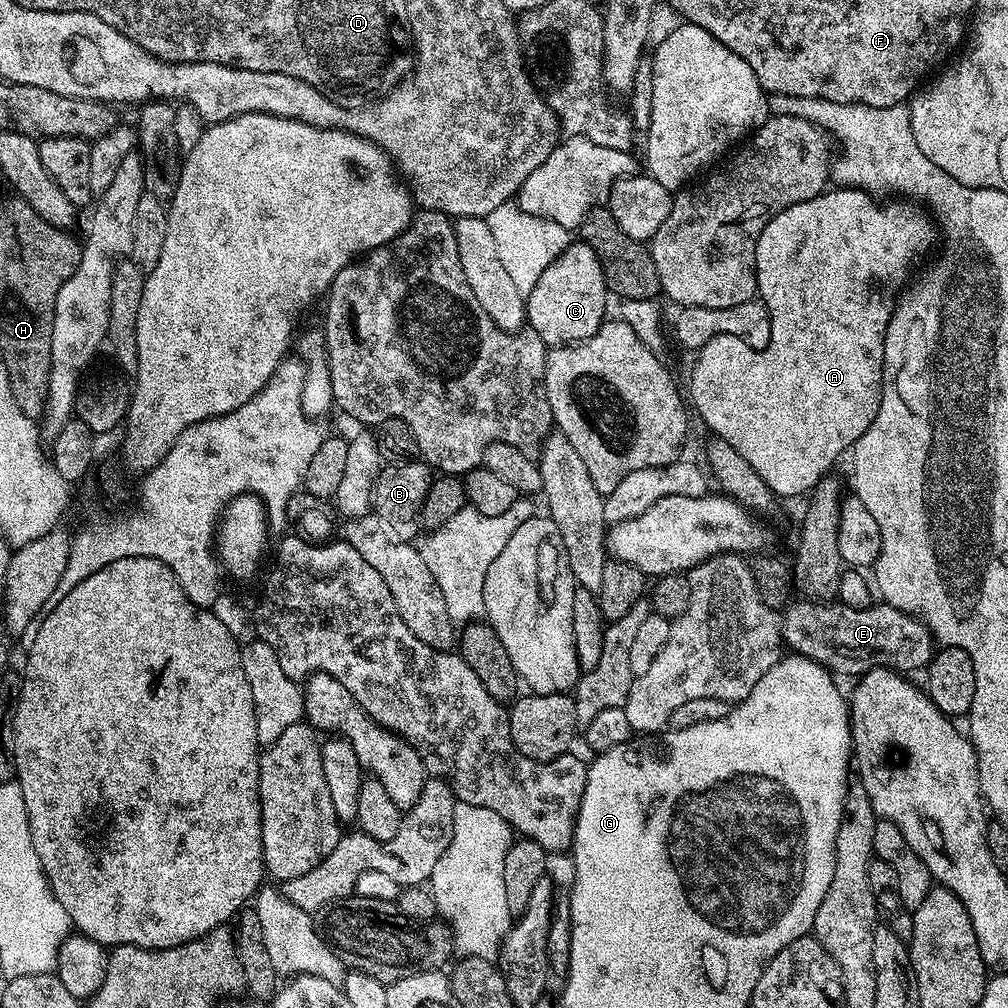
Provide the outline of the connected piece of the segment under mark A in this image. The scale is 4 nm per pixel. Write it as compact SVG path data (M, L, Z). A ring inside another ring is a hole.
M836 186L836 187L833 187L833 188L832 188L832 189L831 189L831 190L825 190L825 191L823 191L823 192L821 192L821 193L820 193L820 195L818 195L818 196L815 196L815 197L814 197L814 198L810 198L810 199L809 199L809 200L807 200L807 201L806 201L806 202L798 202L798 203L797 203L797 204L795 204L795 205L794 205L794 206L790 206L790 207L789 207L789 208L783 208L783 210L781 210L781 212L780 212L780 213L779 213L779 214L777 214L777 215L776 215L776 216L775 216L775 218L774 218L774 219L772 219L772 220L771 220L771 221L770 221L770 223L769 223L769 224L767 224L767 226L765 226L765 228L764 228L764 229L763 229L763 230L762 230L762 234L761 234L761 235L760 235L760 237L759 237L759 238L758 238L758 242L757 242L757 243L756 243L756 290L757 290L757 293L758 293L758 296L759 296L759 299L761 299L761 300L763 300L763 302L764 302L764 304L765 304L765 305L766 305L766 306L767 306L767 308L768 308L768 313L769 313L769 314L770 314L770 322L771 322L771 323L772 323L772 333L771 333L771 334L770 334L770 338L769 338L769 339L768 339L768 342L767 342L767 344L765 344L765 345L763 345L763 347L761 347L761 348L759 348L759 347L756 347L756 346L753 346L753 345L751 345L751 344L749 344L749 343L748 343L748 341L746 341L746 340L743 340L743 339L742 339L742 338L738 338L738 337L737 337L737 336L719 336L719 337L718 337L718 338L710 338L710 342L706 342L706 346L702 346L702 347L701 347L701 348L700 348L700 349L698 349L698 351L697 351L697 352L696 352L696 353L695 353L695 356L696 356L696 365L694 365L694 366L693 366L693 368L692 368L692 381L690 381L690 382L689 382L689 384L688 384L688 392L689 392L689 393L688 393L688 392L687 392L687 395L688 395L688 396L689 396L689 397L690 397L690 404L691 404L691 407L692 407L692 408L693 408L693 409L694 409L694 412L695 412L695 408L694 408L694 407L696 407L696 412L697 412L697 414L698 414L698 415L700 415L700 416L701 416L701 418L702 418L702 419L704 419L704 424L705 424L705 426L706 426L706 427L708 427L708 428L709 428L709 430L710 430L710 431L712 431L712 433L711 433L711 435L712 435L712 436L713 436L713 437L716 437L716 438L719 438L719 439L721 439L721 440L725 440L725 441L726 441L726 442L730 442L730 446L734 446L734 450L738 450L738 454L742 454L742 458L746 458L746 462L750 462L750 466L754 466L754 470L755 470L755 471L756 471L756 473L757 473L757 474L758 474L758 478L762 478L762 482L766 482L766 486L770 486L770 490L771 490L771 491L772 491L772 492L775 492L775 493L776 493L776 495L777 495L777 497L780 497L780 498L784 498L784 496L800 496L800 495L802 495L802 494L803 494L803 492L804 492L804 495L805 495L805 494L808 494L808 493L811 493L811 491L812 491L812 489L813 489L813 488L815 488L815 487L816 487L816 484L817 484L817 482L819 482L819 480L821 480L821 478L822 478L822 477L823 477L823 476L826 476L826 475L829 475L829 473L831 473L831 472L832 472L832 471L833 471L833 469L832 469L832 467L834 467L834 466L835 466L835 464L836 464L836 459L838 459L838 458L839 458L839 456L840 456L840 455L842 455L842 454L843 454L843 452L844 452L844 455L845 455L845 453L847 453L847 452L848 452L848 451L849 451L849 450L850 450L850 449L852 449L852 448L853 448L853 446L854 446L854 445L856 445L856 443L857 443L857 442L858 442L858 438L862 438L862 434L866 434L866 430L870 430L870 422L874 422L874 418L875 418L875 417L876 417L876 415L877 415L877 414L878 414L878 406L879 406L879 405L880 405L880 395L881 395L881 394L882 394L882 386L883 386L883 385L884 385L884 335L885 335L885 334L886 334L886 330L887 330L887 329L888 329L888 323L889 323L889 322L890 322L890 318L891 318L891 317L892 317L892 311L894 311L894 309L895 309L895 308L896 308L896 302L897 302L897 300L899 300L899 299L900 299L900 297L901 297L901 295L902 295L902 293L903 293L903 292L904 292L904 291L905 291L905 288L906 288L906 285L907 285L907 284L908 284L908 283L909 283L909 280L910 280L910 277L908 277L908 275L910 275L910 274L911 274L911 272L912 272L912 263L914 263L914 262L915 262L915 260L920 260L920 259L922 259L922 258L923 258L923 256L924 256L924 255L926 255L926 254L927 254L927 252L928 252L928 251L930 251L930 250L931 250L931 248L932 248L932 243L934 243L934 242L935 242L935 240L936 240L936 236L937 236L937 237L938 237L938 228L937 228L937 225L936 225L936 224L935 224L935 223L934 223L934 220L933 220L933 217L932 217L932 216L931 216L931 215L929 215L929 213L928 213L928 212L927 212L927 211L925 211L925 209L924 209L924 208L923 208L923 207L920 207L920 206L917 206L917 205L916 205L916 204L915 204L915 203L912 203L912 202L909 202L909 201L908 201L908 200L907 200L907 199L904 199L904 198L888 198L888 199L885 199L885 200L888 200L888 201L886 201L886 202L885 202L885 204L879 204L879 202L878 202L878 201L876 201L876 200L879 200L879 199L877 199L877 197L876 197L876 196L875 196L875 195L873 195L873 193L871 193L871 192L864 192L864 191L863 191L863 190L862 190L862 189L861 189L861 188L842 188L842 187L839 187L839 186Z

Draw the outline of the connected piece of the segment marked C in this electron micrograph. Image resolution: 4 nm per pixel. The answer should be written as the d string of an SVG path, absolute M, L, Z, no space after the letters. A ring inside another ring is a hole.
M572 242L561 256L546 266L546 270L542 270L538 286L530 290L526 298L526 324L536 331L546 346L576 344L600 329L606 319L604 311L608 308L608 300L610 293L594 250L589 244Z

